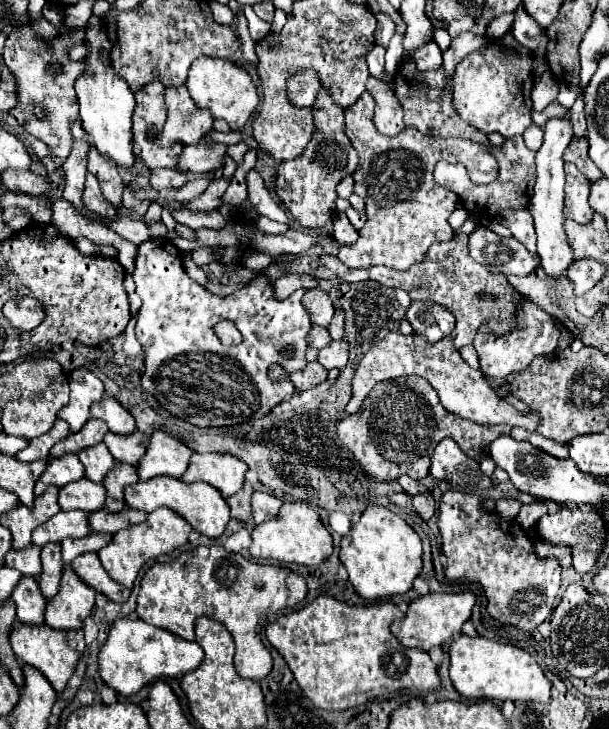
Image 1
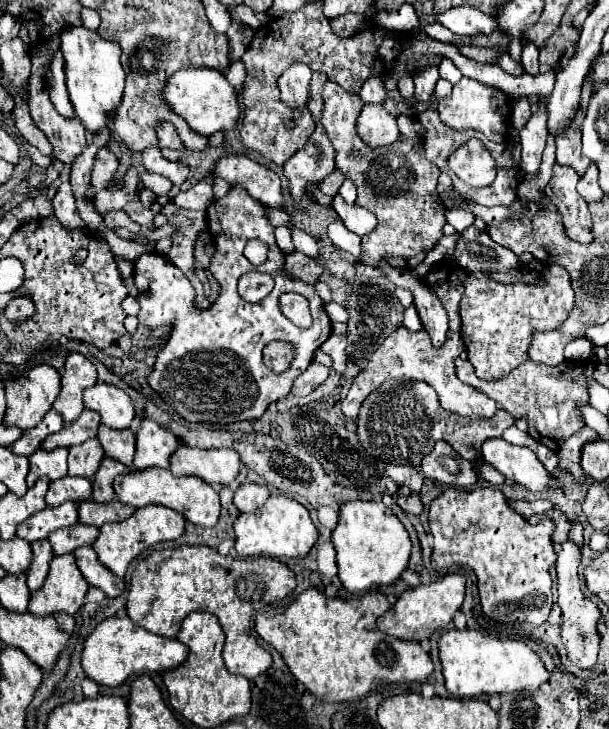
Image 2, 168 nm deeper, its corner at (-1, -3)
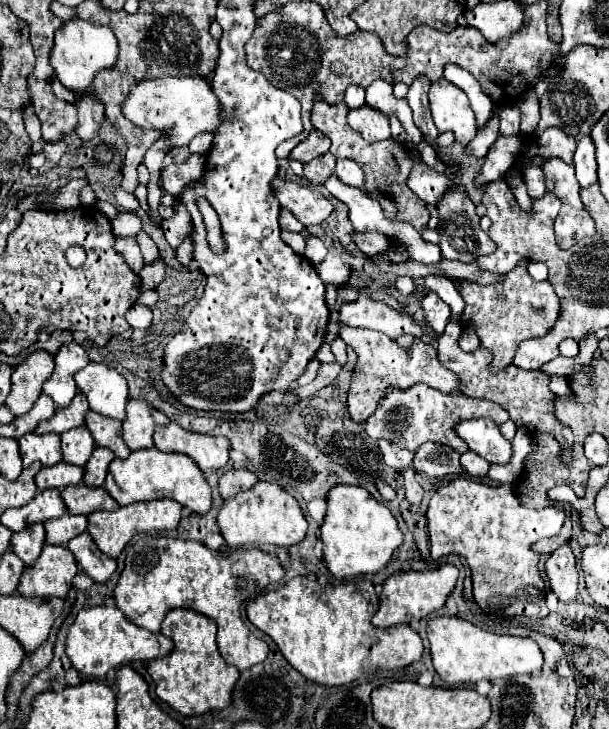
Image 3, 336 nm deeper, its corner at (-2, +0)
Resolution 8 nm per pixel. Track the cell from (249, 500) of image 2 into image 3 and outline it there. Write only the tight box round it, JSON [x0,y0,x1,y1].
[219,469,259,499]

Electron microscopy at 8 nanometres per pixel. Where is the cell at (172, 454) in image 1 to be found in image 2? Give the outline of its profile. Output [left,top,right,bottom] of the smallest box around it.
[132,420,180,468]

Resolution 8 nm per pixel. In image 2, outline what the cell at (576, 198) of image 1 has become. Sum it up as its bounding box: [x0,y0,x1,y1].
[546,164,590,242]

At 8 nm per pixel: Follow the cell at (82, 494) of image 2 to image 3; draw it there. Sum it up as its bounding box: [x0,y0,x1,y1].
[35,461,83,491]

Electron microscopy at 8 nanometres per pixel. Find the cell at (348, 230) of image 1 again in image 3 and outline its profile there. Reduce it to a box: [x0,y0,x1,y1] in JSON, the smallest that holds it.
[423,293,451,335]

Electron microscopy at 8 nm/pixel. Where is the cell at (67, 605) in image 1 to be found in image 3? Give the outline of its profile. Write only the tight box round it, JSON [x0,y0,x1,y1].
[19,545,77,599]

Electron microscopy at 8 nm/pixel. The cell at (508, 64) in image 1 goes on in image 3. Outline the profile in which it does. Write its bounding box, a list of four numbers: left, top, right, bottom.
[429,79,477,145]

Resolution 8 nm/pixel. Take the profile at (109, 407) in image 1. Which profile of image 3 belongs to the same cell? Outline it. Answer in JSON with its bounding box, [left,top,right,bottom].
[75,361,129,421]

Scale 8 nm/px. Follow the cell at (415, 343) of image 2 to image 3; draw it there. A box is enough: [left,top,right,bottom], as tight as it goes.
[339,327,459,423]

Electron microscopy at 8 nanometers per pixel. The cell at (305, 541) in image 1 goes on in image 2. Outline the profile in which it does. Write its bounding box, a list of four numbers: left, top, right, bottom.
[234,496,318,558]

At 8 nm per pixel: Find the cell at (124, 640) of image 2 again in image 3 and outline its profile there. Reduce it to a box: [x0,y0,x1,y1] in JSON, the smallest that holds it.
[65,607,173,677]

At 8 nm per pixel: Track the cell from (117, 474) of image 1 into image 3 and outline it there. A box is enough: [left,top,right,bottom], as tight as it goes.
[83,447,115,487]

